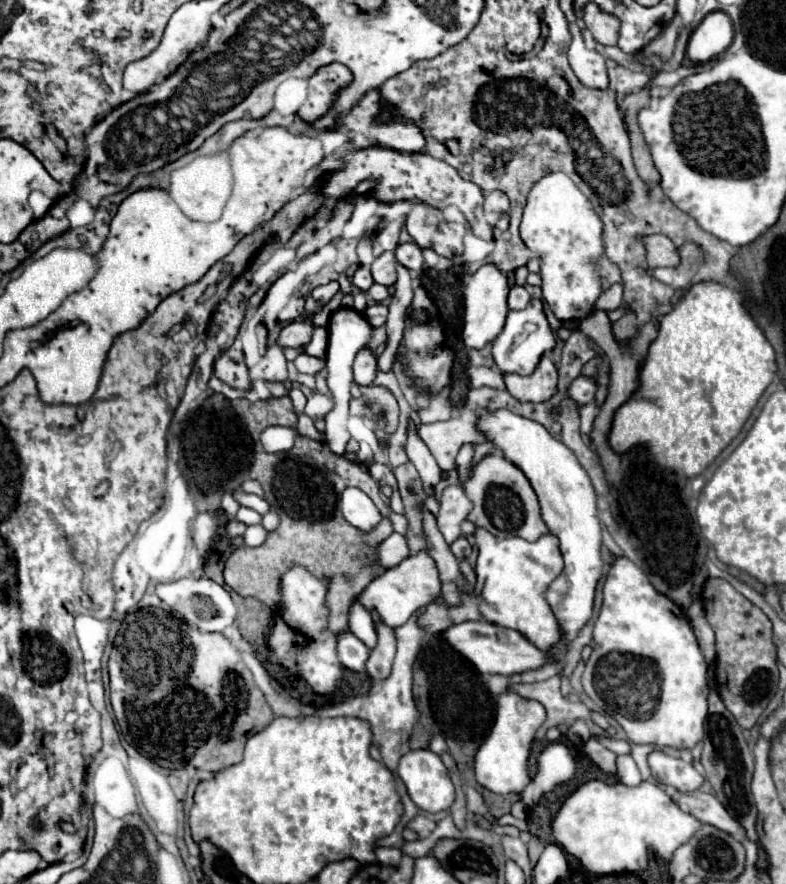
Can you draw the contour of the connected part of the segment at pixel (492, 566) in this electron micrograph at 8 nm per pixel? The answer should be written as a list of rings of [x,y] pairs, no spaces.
[[[477,528],[475,540],[479,548],[477,564],[487,564],[485,582],[479,594],[479,612],[483,618],[487,622],[523,632],[523,636],[527,636],[533,644],[539,644],[539,648],[555,644],[555,640],[559,640],[559,624],[555,624],[555,616],[551,608],[547,608],[543,592],[563,570],[559,540],[555,540],[553,534],[543,534],[537,542],[527,542],[519,536],[497,538],[485,528]]]

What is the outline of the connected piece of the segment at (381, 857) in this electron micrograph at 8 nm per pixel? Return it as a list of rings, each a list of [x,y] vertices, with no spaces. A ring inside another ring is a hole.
[[[377,846],[375,848],[375,854],[378,863],[391,867],[397,867],[403,855],[403,853],[397,848],[382,846]]]

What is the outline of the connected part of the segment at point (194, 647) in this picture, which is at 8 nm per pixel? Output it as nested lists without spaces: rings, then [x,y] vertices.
[[[139,608],[123,620],[107,662],[111,678],[111,706],[127,744],[163,768],[187,764],[219,772],[243,758],[247,736],[273,722],[273,712],[255,684],[239,650],[219,632],[191,630],[183,620],[161,608]]]

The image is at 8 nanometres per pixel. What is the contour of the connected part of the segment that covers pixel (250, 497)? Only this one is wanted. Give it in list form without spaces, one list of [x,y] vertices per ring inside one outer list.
[[[233,492],[233,498],[241,504],[241,506],[247,506],[247,508],[253,508],[255,512],[259,514],[265,514],[269,510],[269,504],[267,500],[263,500],[261,496],[255,496],[255,494],[247,494],[247,492]]]

